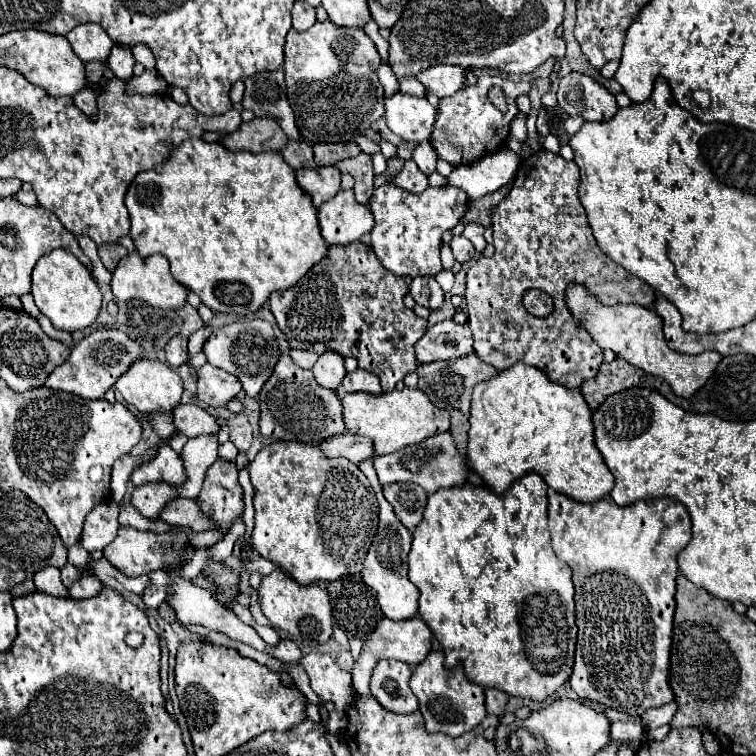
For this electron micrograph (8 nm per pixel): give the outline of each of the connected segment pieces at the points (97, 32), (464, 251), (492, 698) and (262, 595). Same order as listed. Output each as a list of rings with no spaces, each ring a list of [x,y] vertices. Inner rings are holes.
[[[83,23],[77,25],[77,29],[67,33],[67,39],[75,51],[75,55],[87,63],[87,61],[107,61],[113,41],[111,37],[101,29],[97,23]]]
[[[463,235],[461,237],[453,237],[451,241],[451,249],[453,249],[453,255],[459,263],[467,263],[469,259],[475,257],[475,247],[469,239],[465,239]]]
[[[485,689],[485,707],[491,715],[501,715],[505,711],[505,705],[509,701],[509,695],[499,689]]]
[[[273,571],[271,575],[265,575],[259,587],[259,605],[263,615],[269,619],[271,627],[283,629],[291,635],[295,643],[309,643],[309,645],[321,645],[325,643],[331,633],[331,603],[329,595],[321,585],[299,585],[295,579],[287,577],[283,571]]]

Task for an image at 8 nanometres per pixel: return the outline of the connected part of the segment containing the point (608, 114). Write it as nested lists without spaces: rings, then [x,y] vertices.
[[[569,73],[559,81],[559,107],[567,115],[581,115],[585,121],[609,121],[617,113],[615,97],[583,73]]]

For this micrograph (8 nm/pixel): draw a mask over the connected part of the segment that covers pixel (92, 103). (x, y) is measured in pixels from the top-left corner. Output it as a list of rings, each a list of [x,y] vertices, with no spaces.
[[[85,89],[85,91],[81,91],[81,93],[75,93],[71,99],[73,99],[75,107],[79,107],[79,109],[81,109],[81,113],[83,113],[83,115],[91,117],[91,115],[95,115],[95,113],[97,113],[97,97],[95,97],[95,93],[93,93],[93,91]]]

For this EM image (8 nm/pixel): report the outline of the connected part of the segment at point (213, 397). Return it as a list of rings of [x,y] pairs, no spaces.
[[[209,363],[197,371],[197,397],[209,407],[225,407],[239,391],[241,381]]]

